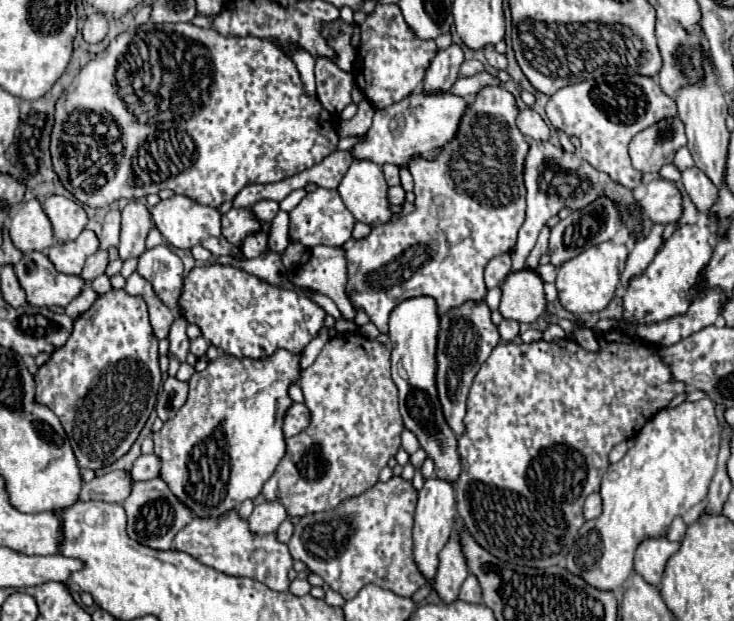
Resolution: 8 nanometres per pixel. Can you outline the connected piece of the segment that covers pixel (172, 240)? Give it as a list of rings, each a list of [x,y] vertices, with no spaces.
[[[175,195],[173,199],[161,201],[159,205],[155,205],[151,209],[151,217],[155,221],[155,227],[161,231],[161,235],[165,237],[165,241],[171,247],[177,249],[191,249],[195,245],[201,245],[205,249],[211,251],[211,255],[221,257],[221,255],[239,255],[239,249],[235,245],[231,245],[227,239],[223,239],[221,235],[221,215],[215,207],[203,207],[183,195]]]

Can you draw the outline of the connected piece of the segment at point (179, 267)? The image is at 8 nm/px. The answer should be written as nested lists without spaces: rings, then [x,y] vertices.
[[[167,245],[141,253],[137,273],[153,285],[157,297],[167,307],[177,307],[177,295],[181,293],[183,283],[183,263]]]

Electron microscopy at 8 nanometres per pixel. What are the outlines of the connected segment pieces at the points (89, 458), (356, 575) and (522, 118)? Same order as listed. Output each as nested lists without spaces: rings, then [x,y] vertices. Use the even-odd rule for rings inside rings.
[[[117,289],[99,295],[89,311],[75,319],[69,341],[57,349],[43,367],[39,367],[35,383],[37,401],[47,405],[59,417],[81,469],[99,471],[101,467],[109,467],[121,459],[149,419],[161,383],[157,339],[151,331],[143,299],[125,295],[125,291]]]
[[[391,477],[387,483],[377,483],[365,491],[365,495],[347,499],[333,511],[301,517],[289,541],[289,553],[323,577],[323,581],[347,601],[369,583],[389,589],[395,595],[411,597],[427,583],[411,555],[415,503],[417,491],[413,485],[401,477]]]
[[[525,107],[519,111],[517,127],[525,137],[531,137],[535,141],[547,141],[549,139],[549,127],[541,119],[541,115],[537,111],[533,111],[531,107]]]

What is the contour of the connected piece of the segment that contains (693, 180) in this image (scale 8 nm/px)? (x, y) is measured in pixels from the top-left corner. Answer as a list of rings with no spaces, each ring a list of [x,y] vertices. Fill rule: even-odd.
[[[689,167],[683,171],[683,185],[695,207],[709,215],[709,207],[713,205],[713,199],[717,199],[717,187],[713,187],[707,175],[697,167]]]

